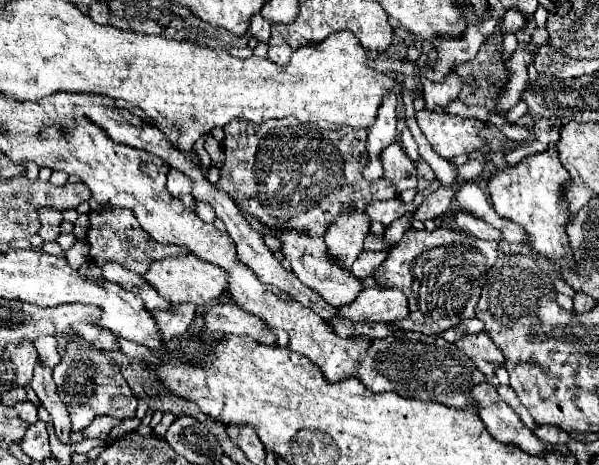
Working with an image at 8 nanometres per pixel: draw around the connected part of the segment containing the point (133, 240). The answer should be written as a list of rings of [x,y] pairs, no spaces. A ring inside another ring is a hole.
[[[104,207],[102,213],[90,211],[90,227],[88,227],[86,239],[90,245],[90,259],[96,265],[102,265],[106,261],[116,261],[122,267],[126,267],[128,271],[134,271],[138,275],[146,273],[146,267],[150,265],[150,261],[160,261],[170,255],[188,255],[185,247],[162,245],[162,243],[154,243],[154,239],[146,239],[146,235],[142,235],[142,227],[134,219],[134,213],[130,213],[126,209],[114,211],[114,209]]]

